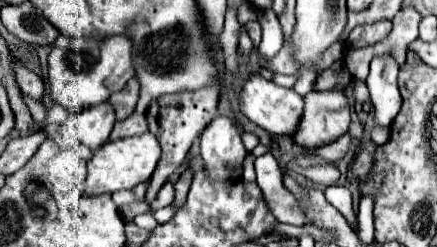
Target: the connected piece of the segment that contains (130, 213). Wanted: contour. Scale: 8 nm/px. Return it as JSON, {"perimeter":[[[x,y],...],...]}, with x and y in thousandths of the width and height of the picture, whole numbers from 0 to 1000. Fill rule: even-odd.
{"perimeter":[[[318,814],[284,838],[275,838],[272,850],[284,895],[300,899],[314,870],[341,862],[346,842],[332,814]]]}

